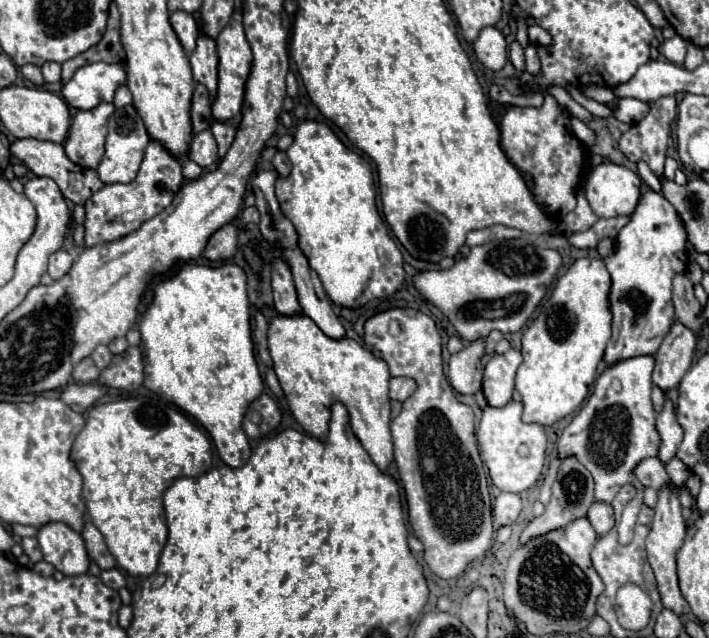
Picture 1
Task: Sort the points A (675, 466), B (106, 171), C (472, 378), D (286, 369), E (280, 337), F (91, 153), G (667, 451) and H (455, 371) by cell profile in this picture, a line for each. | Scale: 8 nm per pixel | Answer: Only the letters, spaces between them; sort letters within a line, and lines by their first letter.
A
B
C H
D E
F
G

